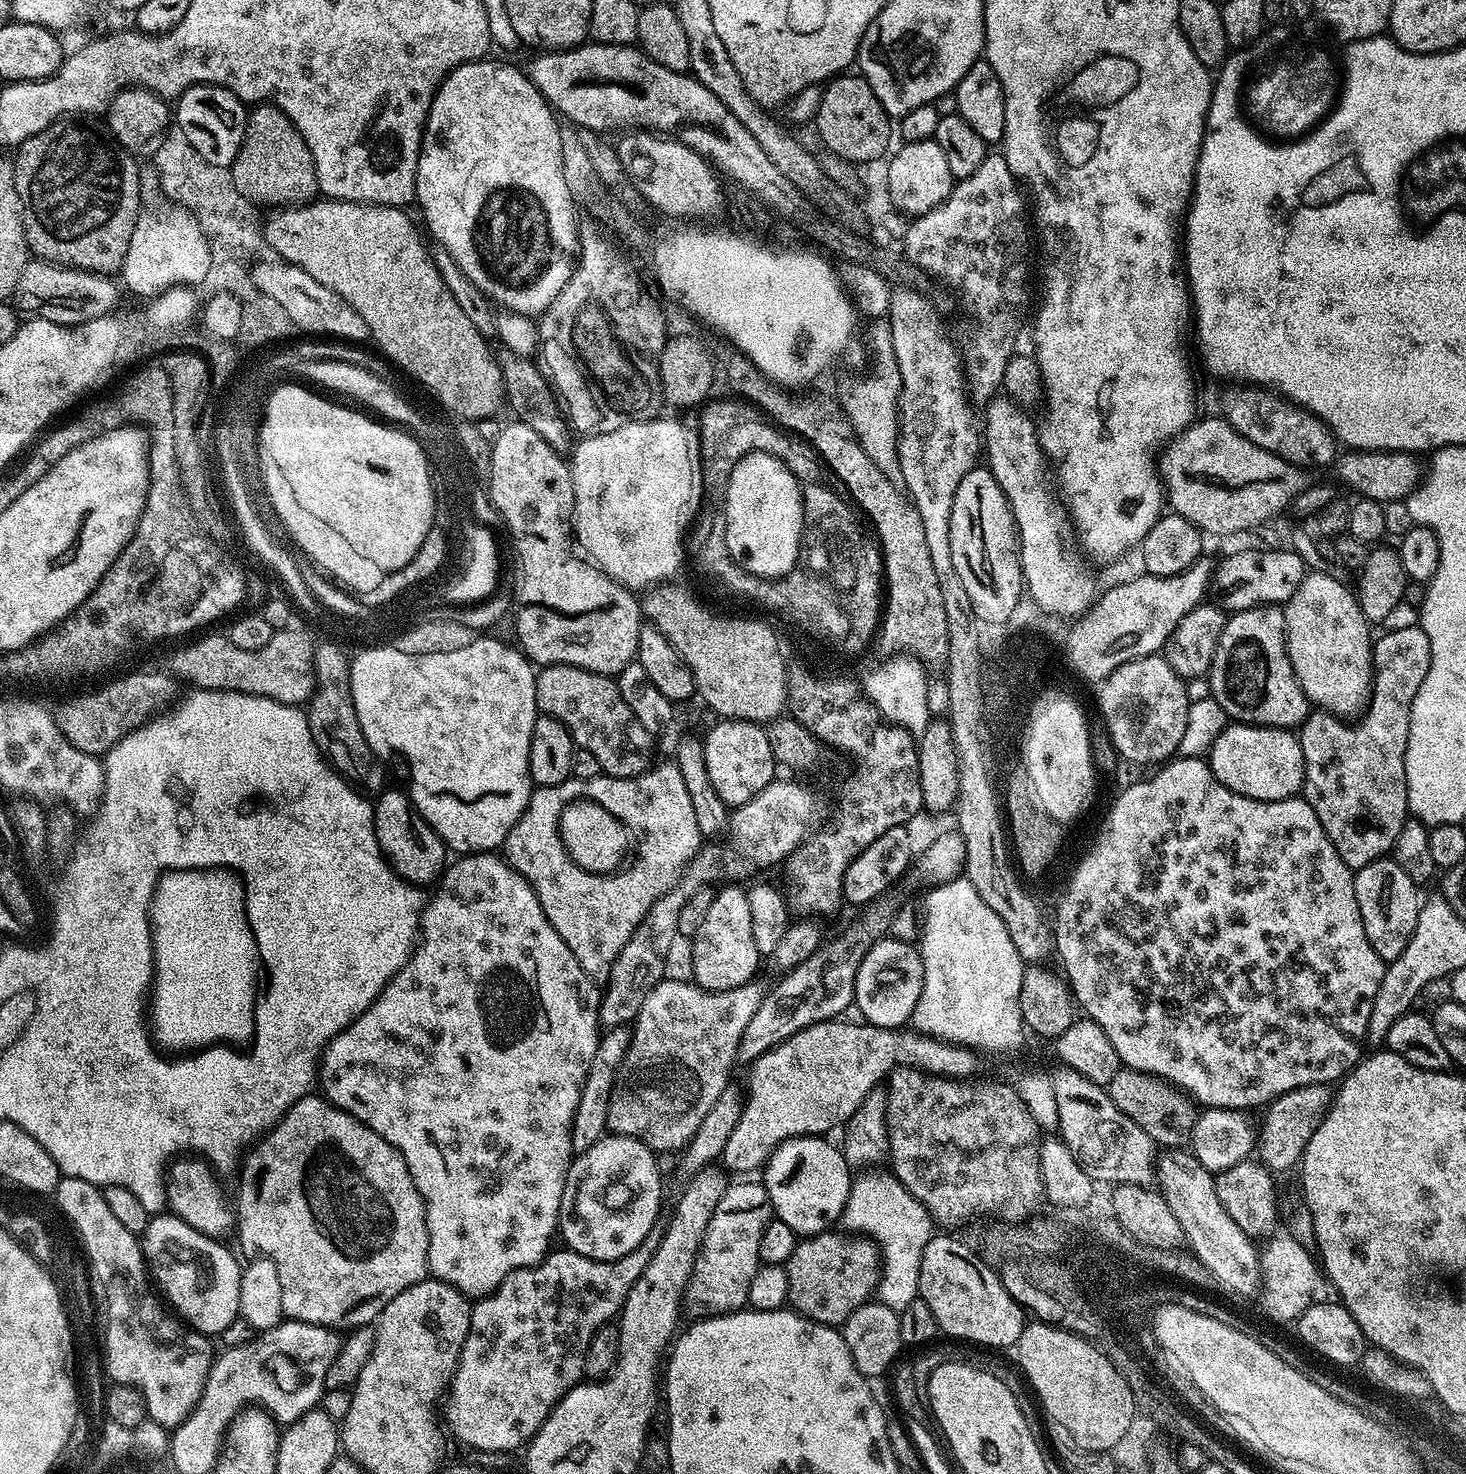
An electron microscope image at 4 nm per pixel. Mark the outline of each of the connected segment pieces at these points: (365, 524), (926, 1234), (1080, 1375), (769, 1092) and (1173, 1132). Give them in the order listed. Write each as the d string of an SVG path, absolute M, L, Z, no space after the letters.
M284 388L276 394L275 400L272 400L268 426L265 429L269 461L274 465L275 471L288 472L288 480L292 480L292 488L296 488L296 496L300 496L300 504L304 504L304 508L311 508L316 516L323 517L328 524L335 525L336 529L339 529L339 532L342 532L364 556L369 556L377 563L382 563L384 567L393 567L395 570L402 568L416 556L416 552L434 525L435 502L432 497L432 475L428 472L428 459L425 458L415 435L399 427L389 426L387 423L379 424L378 421L371 420L370 417L363 416L360 412L351 412L350 409L343 408L340 404L331 404L330 401L324 399L323 395L305 395L305 392L296 391L295 388Z
M870 1170L861 1171L864 1173L853 1179L842 1224L849 1233L871 1238L879 1248L882 1267L875 1295L879 1303L900 1313L906 1310L909 1302L917 1299L920 1290L922 1250L926 1250L926 1242L930 1242L934 1235L932 1216L924 1209L922 1202L918 1202L902 1187L891 1171L866 1171Z
M1043 1322L1025 1323L1022 1334L1016 1339L1014 1353L1020 1359L1020 1368L1026 1379L1032 1383L1038 1399L1044 1403L1048 1416L1057 1425L1057 1429L1067 1432L1068 1437L1086 1450L1095 1452L1112 1452L1116 1443L1126 1434L1131 1420L1137 1416L1136 1399L1126 1386L1124 1372L1117 1365L1108 1361L1108 1357L1101 1352L1096 1344L1075 1332L1056 1324Z
M837 1018L834 1020L823 1020L820 1024L811 1024L810 1027L804 1028L800 1032L793 1034L788 1040L776 1045L772 1051L760 1056L756 1059L755 1064L751 1065L750 1072L752 1077L746 1083L746 1099L744 1101L744 1109L741 1110L741 1120L737 1124L737 1128L729 1136L729 1141L726 1142L725 1150L722 1155L722 1164L729 1173L744 1172L740 1174L752 1174L755 1170L763 1169L768 1162L768 1157L772 1155L772 1149L776 1148L782 1141L789 1140L795 1136L820 1136L828 1134L831 1128L839 1129L841 1126L847 1125L848 1119L854 1114L854 1110L858 1110L858 1106L862 1106L862 1102L868 1096L873 1095L876 1083L883 1081L885 1078L892 1075L897 1068L907 1066L909 1068L918 1068L924 1072L931 1072L935 1076L951 1076L953 1078L964 1078L969 1075L968 1072L972 1068L973 1049L965 1048L962 1044L950 1044L942 1040L936 1040L932 1036L921 1036L914 1030L897 1030L894 1028L877 1028L876 1026L867 1023L859 1022L860 1024L847 1024L847 1019Z
M1123 1066L1116 1071L1114 1078L1110 1078L1106 1089L1114 1106L1136 1122L1156 1146L1176 1150L1191 1141L1192 1128L1198 1117L1198 1104L1187 1092L1169 1084L1160 1076Z

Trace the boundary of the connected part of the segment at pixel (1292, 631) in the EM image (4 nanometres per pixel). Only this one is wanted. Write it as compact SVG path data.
M1309 571L1298 586L1298 590L1294 590L1294 594L1283 605L1283 609L1284 634L1290 666L1309 705L1341 718L1356 715L1359 717L1372 699L1374 636L1368 633L1370 621L1362 614L1357 593L1353 589L1351 592L1342 581L1335 580L1324 572Z

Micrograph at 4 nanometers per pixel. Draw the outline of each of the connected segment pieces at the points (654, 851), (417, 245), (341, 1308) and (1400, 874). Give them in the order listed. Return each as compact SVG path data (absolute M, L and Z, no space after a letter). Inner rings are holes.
M675 762L659 764L640 776L630 778L602 774L589 780L569 778L558 786L533 787L526 810L518 818L502 845L503 855L508 863L515 872L526 878L526 882L534 890L546 918L550 918L550 926L554 926L562 942L570 946L570 954L578 958L578 966L582 966L582 970L586 970L591 980L597 982L608 981L618 954L622 954L622 946L630 942L634 930L638 930L650 906L654 906L658 897L665 895L702 847L698 818L694 818L694 805L690 802L690 793L686 791L686 785L682 783L682 774L678 774L678 766ZM582 799L592 800L624 823L634 841L635 851L636 848L640 851L640 857L633 868L625 867L615 874L587 872L569 858L568 853L564 851L564 845L558 842L558 821L567 804Z
M317 198L307 204L285 207L281 212L284 212L281 216L263 225L263 239L281 261L306 270L306 274L354 306L366 321L369 337L376 339L375 347L391 352L401 365L407 365L432 384L451 408L464 414L464 419L475 422L495 417L499 408L505 407L504 376L500 373L499 359L488 349L483 334L448 289L439 266L432 261L415 222L404 208Z
M320 1094L304 1096L284 1115L270 1134L265 1135L247 1153L240 1176L240 1201L234 1204L235 1231L240 1231L240 1248L252 1258L259 1254L273 1260L278 1268L279 1285L282 1286L282 1310L289 1320L301 1320L307 1324L321 1324L333 1330L351 1330L361 1324L372 1324L385 1306L402 1290L422 1282L428 1271L428 1227L424 1217L424 1199L418 1194L410 1178L410 1170L402 1154L386 1138L382 1138L370 1126L363 1124L350 1112L343 1112Z
M1381 858L1359 869L1354 876L1354 894L1358 898L1358 910L1362 914L1362 926L1370 946L1386 962L1397 960L1410 942L1414 926L1418 922L1422 903L1421 889L1391 858Z

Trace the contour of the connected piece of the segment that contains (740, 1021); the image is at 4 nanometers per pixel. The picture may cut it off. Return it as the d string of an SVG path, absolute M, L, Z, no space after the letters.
M665 978L660 983L653 986L646 994L646 998L640 1004L640 1012L634 1021L632 1028L632 1041L626 1050L626 1058L622 1066L616 1071L616 1081L614 1090L610 1094L610 1110L608 1111L608 1132L618 1136L633 1136L635 1140L642 1141L647 1148L652 1149L653 1153L660 1151L677 1151L683 1149L688 1143L695 1131L702 1125L702 1120L709 1113L710 1108L714 1106L722 1090L730 1083L732 1068L736 1064L736 1050L738 1042L742 1036L742 1030L746 1030L746 1025L750 1023L750 1018L754 1018L754 1010L758 1010L762 988L756 985L756 982L743 984L740 988L734 990L722 990L721 992L708 992L700 988L696 983L684 980L671 980Z

